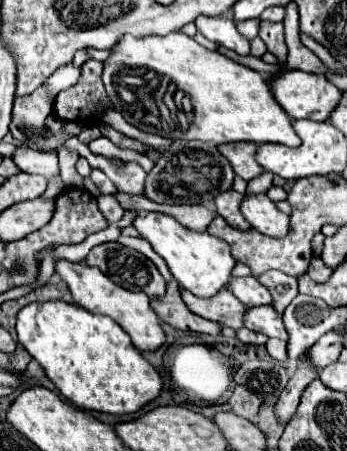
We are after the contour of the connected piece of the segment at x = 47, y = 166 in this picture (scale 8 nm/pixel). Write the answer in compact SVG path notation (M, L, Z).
M18 149L16 151L16 165L24 171L24 173L38 173L42 177L46 177L48 181L60 177L60 169L58 169L58 151L32 151L32 155L28 157L28 149Z

